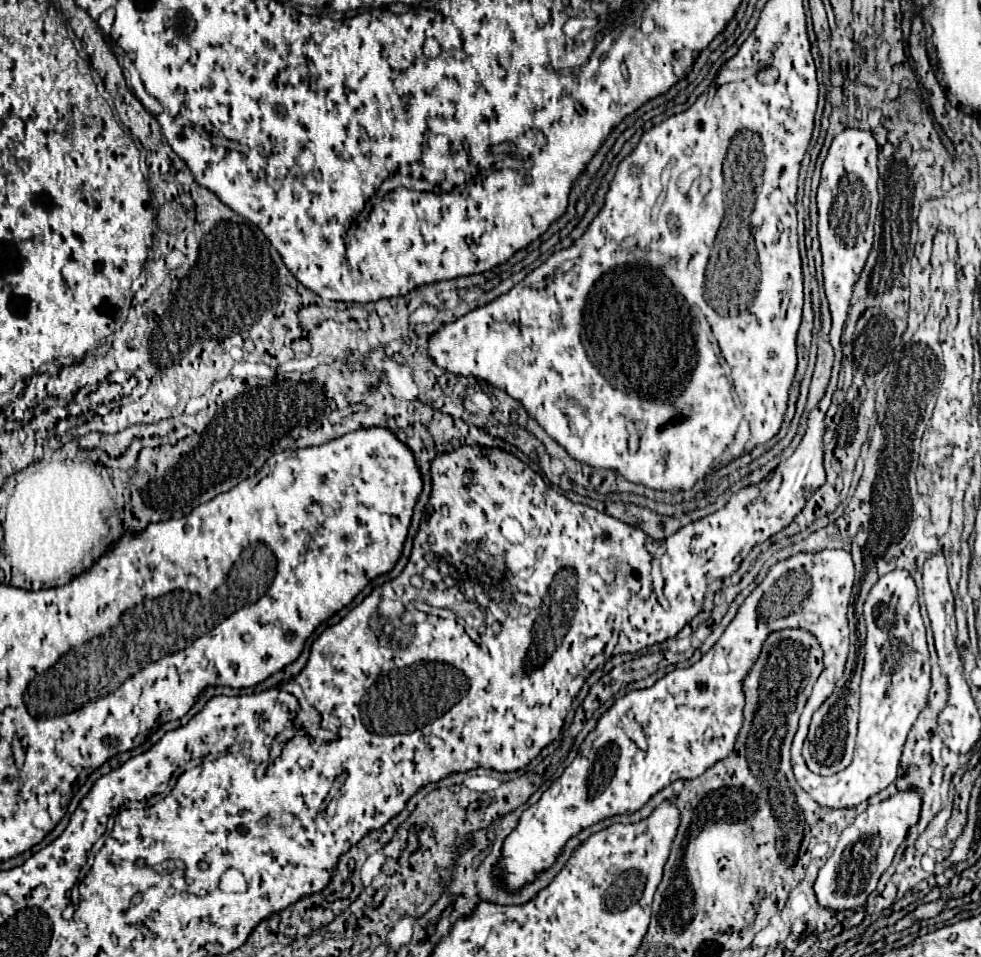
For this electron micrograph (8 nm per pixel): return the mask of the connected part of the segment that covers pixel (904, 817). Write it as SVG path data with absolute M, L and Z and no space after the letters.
M914 787L898 791L896 795L880 803L868 805L868 809L860 813L856 821L842 831L832 857L820 869L818 879L814 883L818 903L836 911L864 905L868 895L876 889L880 875L890 867L898 845L906 839L908 831L914 825L918 825L920 811L922 811L922 797Z

